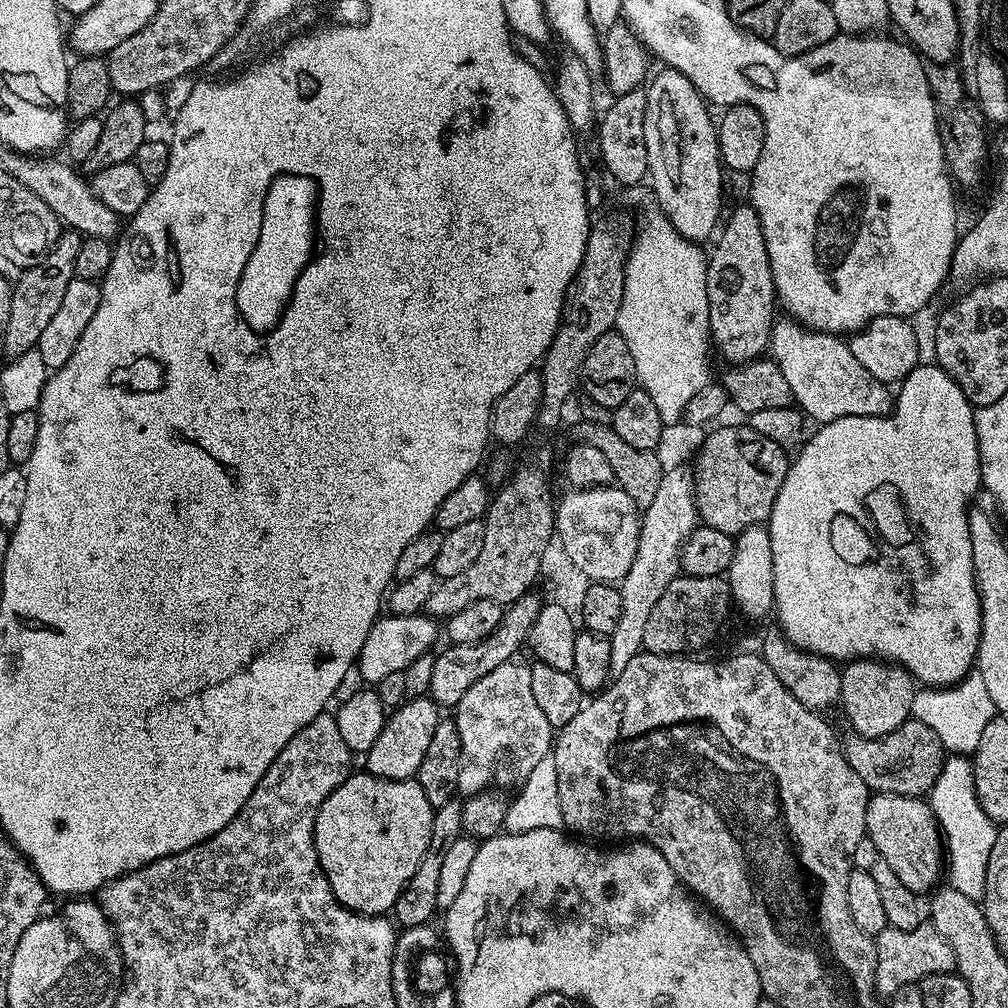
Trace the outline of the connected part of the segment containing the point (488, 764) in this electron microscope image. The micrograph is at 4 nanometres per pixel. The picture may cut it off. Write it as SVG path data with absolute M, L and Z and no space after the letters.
M509 662L490 670L486 678L478 678L466 694L454 706L456 729L462 742L460 769L458 770L458 789L465 797L476 796L479 792L491 789L495 780L523 781L526 774L550 755L554 747L554 729L538 707L530 687L530 667L527 663Z

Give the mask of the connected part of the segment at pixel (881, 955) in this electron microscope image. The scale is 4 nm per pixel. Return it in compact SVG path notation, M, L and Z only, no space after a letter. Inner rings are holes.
M931 926L918 930L884 928L874 938L876 941L876 991L881 997L891 998L900 989L915 985L930 974L951 972L956 967L956 955L952 947Z

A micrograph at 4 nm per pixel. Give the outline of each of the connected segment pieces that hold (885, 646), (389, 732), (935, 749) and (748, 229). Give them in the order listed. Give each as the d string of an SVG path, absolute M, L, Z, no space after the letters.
M935 362L917 364L899 388L894 396L894 407L887 416L847 416L819 425L815 429L817 432L813 436L811 433L803 441L802 447L789 463L782 490L778 490L778 498L766 521L774 558L774 616L780 619L779 631L795 648L837 662L861 660L864 657L889 661L904 668L921 685L940 689L959 683L973 671L976 652L980 649L980 590L976 587L970 546L969 505L964 504L963 498L956 493L956 452L952 448L936 452L936 436L954 435L956 424L952 420L935 420L932 412L967 409L969 403L959 386Z
M427 695L405 700L385 719L382 734L378 734L378 742L374 742L374 746L370 746L366 753L367 772L387 780L413 779L418 766L422 766L422 757L430 747L430 738L434 738L434 726L438 726L441 718L441 709Z
M913 718L877 740L855 734L849 737L842 744L844 756L850 766L854 766L854 774L858 774L858 778L862 778L868 789L876 794L889 792L895 796L927 797L946 759L946 749L938 734Z
M744 202L738 205L729 216L727 213L715 240L716 249L710 252L706 274L706 294L710 302L708 319L710 340L715 351L717 348L729 360L727 362L729 365L749 364L765 355L772 338L772 326L774 317L777 315L775 312L778 312L776 287L772 281L770 258L766 254L766 238L762 234L762 222L751 203Z

